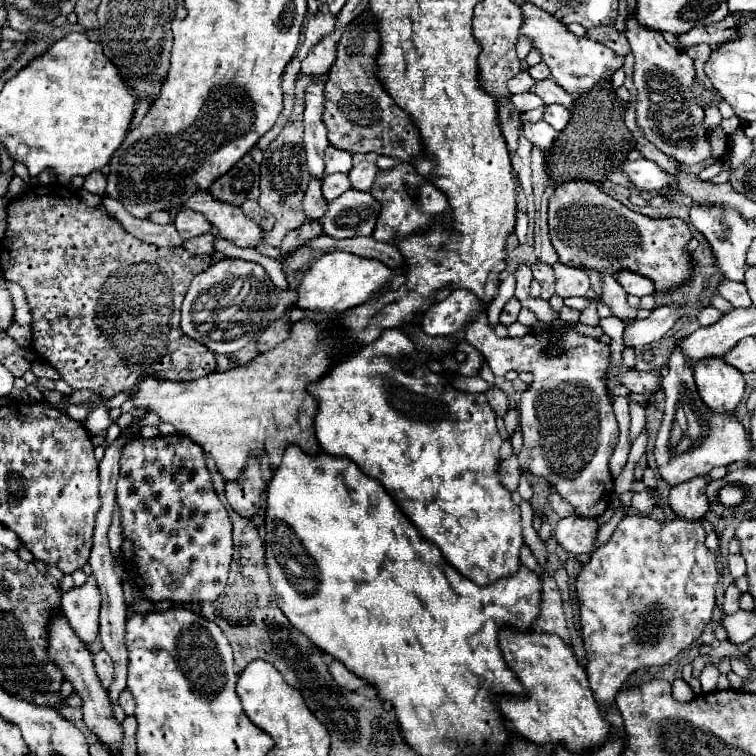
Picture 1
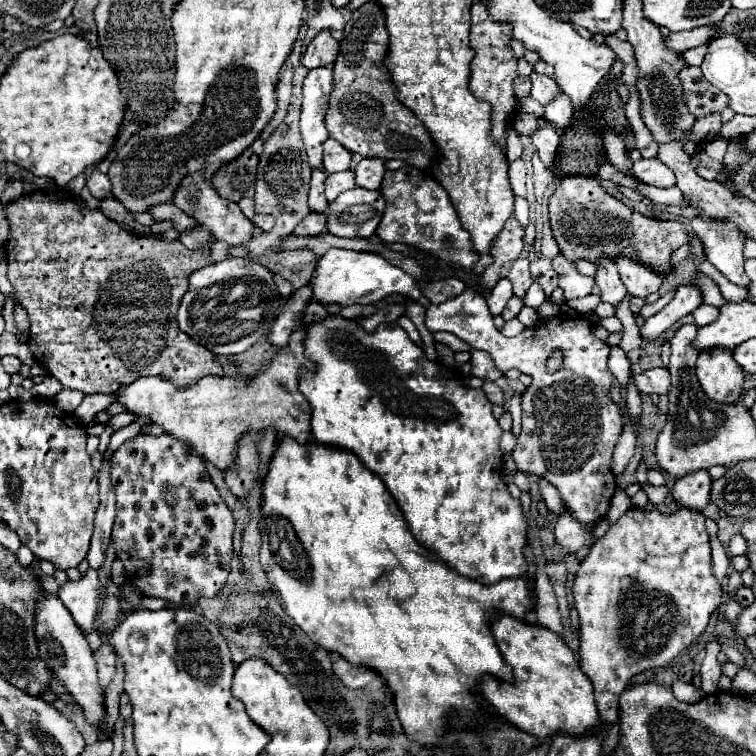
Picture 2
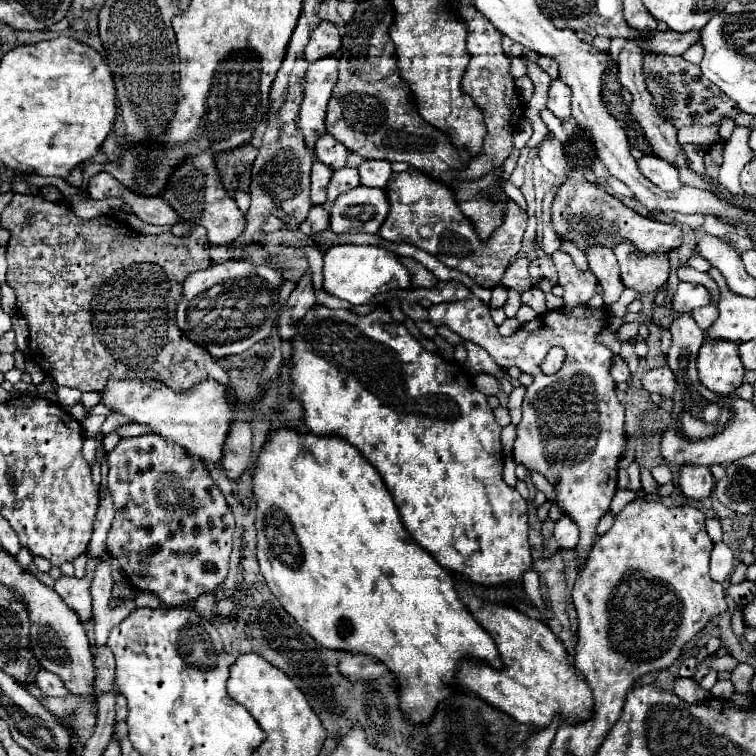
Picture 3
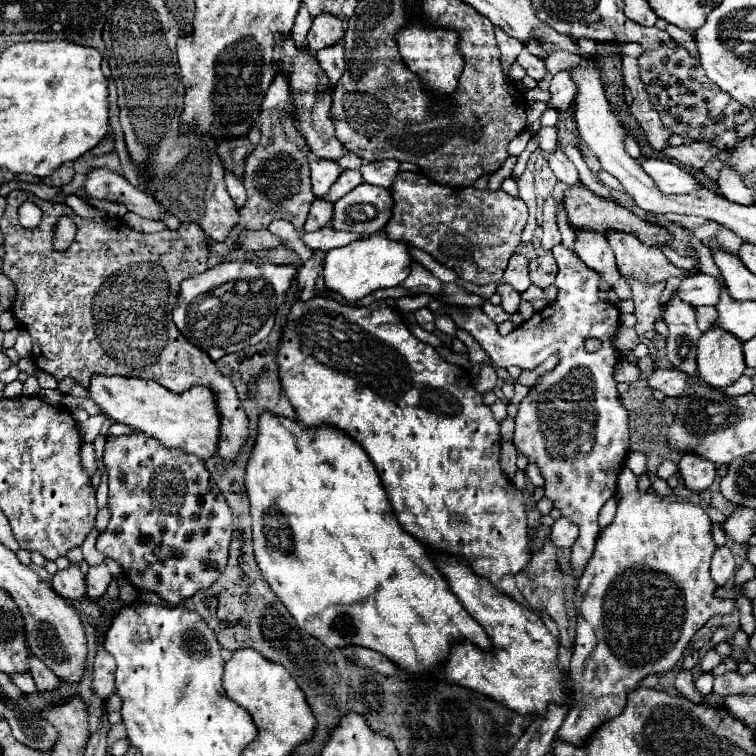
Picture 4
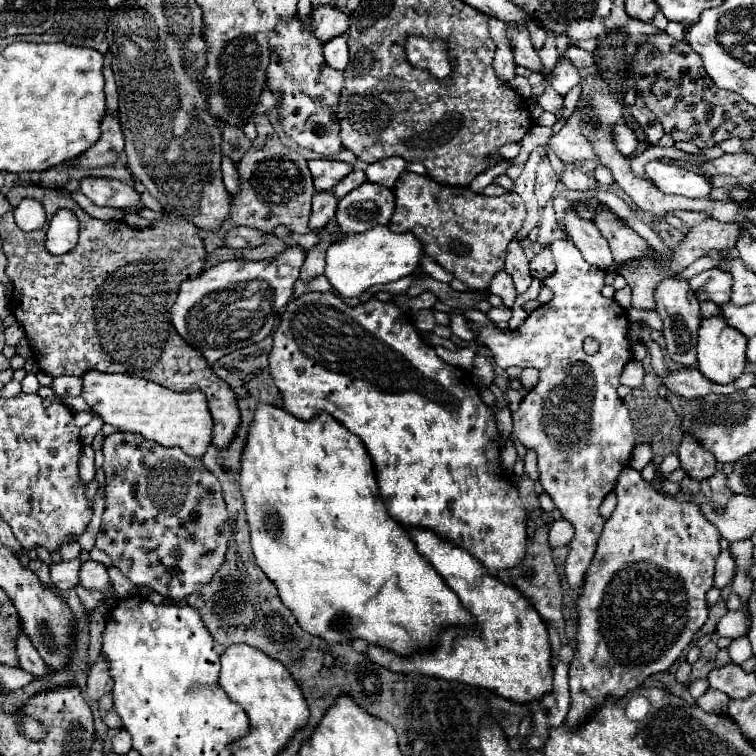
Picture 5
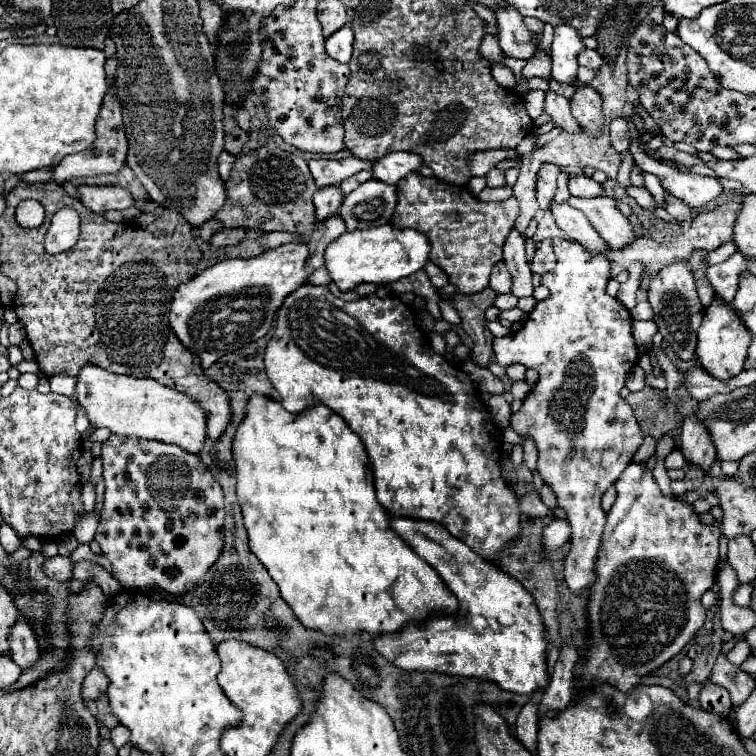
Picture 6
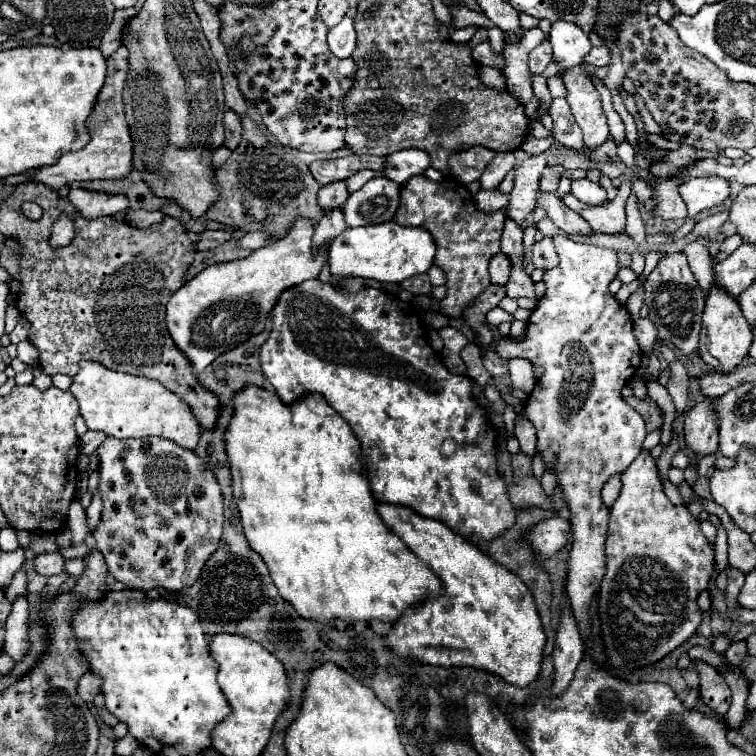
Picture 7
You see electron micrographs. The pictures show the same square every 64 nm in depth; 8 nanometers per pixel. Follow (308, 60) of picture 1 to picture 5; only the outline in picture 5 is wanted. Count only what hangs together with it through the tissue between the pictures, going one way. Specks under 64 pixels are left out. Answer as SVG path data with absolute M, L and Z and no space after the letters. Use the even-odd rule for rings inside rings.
M320 6L314 10L312 14L312 34L326 44L328 40L346 34L348 30L348 16L342 14L338 8L328 8L328 6Z

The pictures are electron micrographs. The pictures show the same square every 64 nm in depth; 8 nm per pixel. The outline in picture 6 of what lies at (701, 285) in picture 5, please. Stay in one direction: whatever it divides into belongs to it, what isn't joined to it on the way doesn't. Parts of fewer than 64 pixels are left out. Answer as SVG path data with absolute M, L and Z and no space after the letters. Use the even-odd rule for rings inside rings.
M736 252L726 262L710 266L706 270L706 278L710 280L714 296L718 296L726 304L730 304L734 300L736 290L738 290L740 274L748 270L748 262L750 262L750 258L746 258L740 252Z

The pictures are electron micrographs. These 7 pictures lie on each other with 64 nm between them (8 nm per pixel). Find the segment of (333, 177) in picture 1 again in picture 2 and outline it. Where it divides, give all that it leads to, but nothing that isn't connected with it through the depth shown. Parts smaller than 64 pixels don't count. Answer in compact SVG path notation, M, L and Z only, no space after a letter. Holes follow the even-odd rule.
M344 170L344 172L334 172L334 174L328 174L326 176L326 198L328 202L336 200L338 194L346 192L346 190L352 190L356 188L356 182L354 182L354 172L352 170Z

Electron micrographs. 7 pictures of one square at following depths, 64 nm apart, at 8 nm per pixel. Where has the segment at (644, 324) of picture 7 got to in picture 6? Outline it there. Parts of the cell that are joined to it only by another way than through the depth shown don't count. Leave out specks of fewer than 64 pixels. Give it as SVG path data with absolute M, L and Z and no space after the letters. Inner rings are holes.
M652 320L648 322L632 322L632 334L634 334L634 340L638 344L638 348L642 350L650 350L652 348L652 336L656 334L656 324Z

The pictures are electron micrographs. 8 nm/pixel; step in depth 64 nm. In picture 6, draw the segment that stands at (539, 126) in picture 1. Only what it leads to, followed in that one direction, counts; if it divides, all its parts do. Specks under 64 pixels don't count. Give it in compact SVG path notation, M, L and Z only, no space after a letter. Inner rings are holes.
M580 174L580 176L572 176L572 178L570 178L568 190L570 190L572 196L580 196L580 198L596 198L596 196L600 196L602 186L600 186L596 180L592 180L592 178Z

